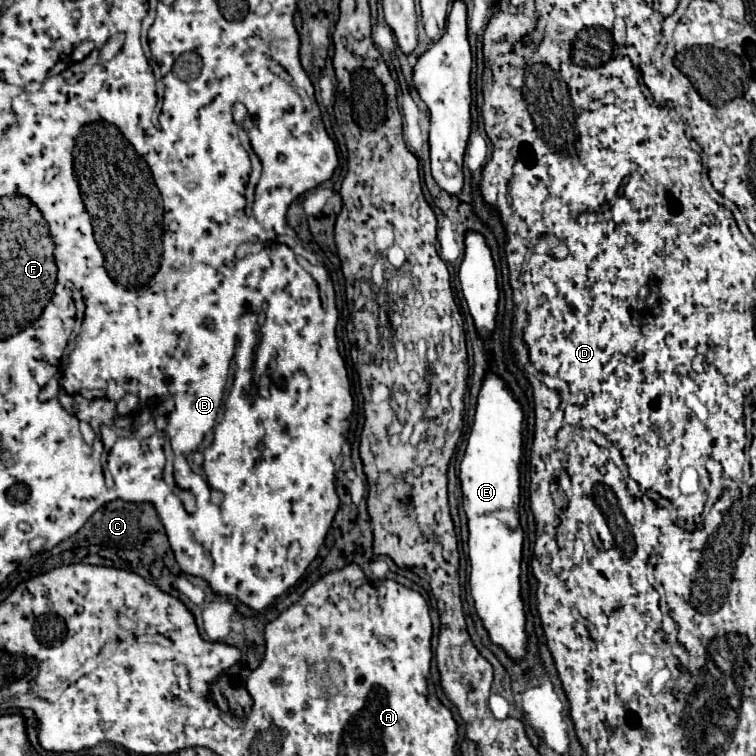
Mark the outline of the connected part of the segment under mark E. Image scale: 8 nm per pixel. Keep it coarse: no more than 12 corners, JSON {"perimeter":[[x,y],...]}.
{"perimeter":[[488,373],[460,463],[470,593],[510,657],[526,653],[522,407]]}

